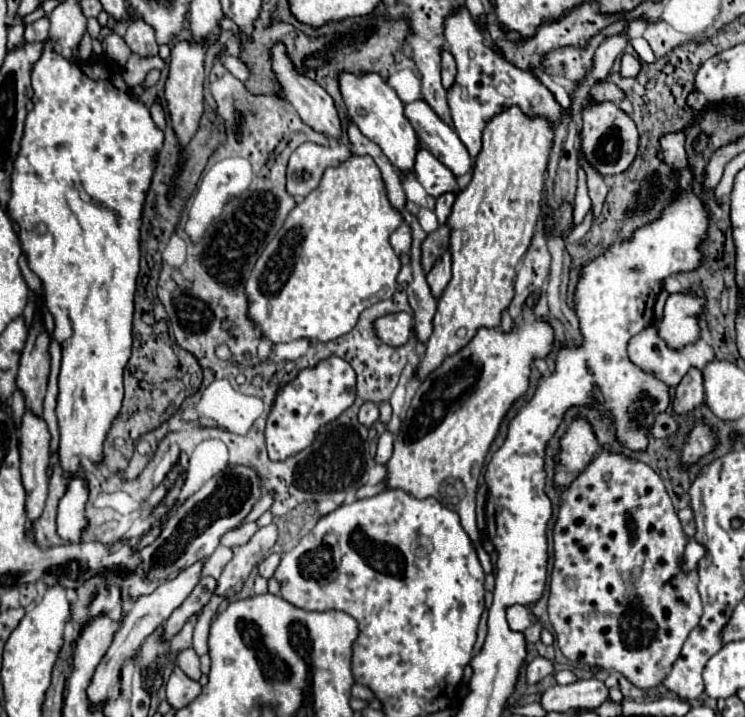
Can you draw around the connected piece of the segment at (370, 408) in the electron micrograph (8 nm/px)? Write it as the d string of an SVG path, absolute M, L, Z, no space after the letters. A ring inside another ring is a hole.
M364 402L360 406L360 412L358 412L358 420L364 424L364 426L372 426L376 420L380 418L380 410L374 402Z

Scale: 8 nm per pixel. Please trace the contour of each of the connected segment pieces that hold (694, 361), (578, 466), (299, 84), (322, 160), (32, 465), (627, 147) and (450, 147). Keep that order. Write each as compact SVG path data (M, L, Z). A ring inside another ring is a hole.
M648 326L646 330L642 330L642 334L636 334L632 340L630 340L630 346L628 346L628 356L630 360L640 366L642 370L650 370L652 374L658 374L658 378L662 378L668 386L676 388L684 374L690 370L690 366L696 366L700 370L706 368L706 364L710 364L714 360L714 350L704 342L704 340L698 340L698 342L692 342L688 346L682 346L682 348L670 348L658 334L658 330L654 326Z
M576 420L568 428L566 436L560 440L562 452L558 456L556 466L556 484L570 484L592 460L594 452L598 450L596 436L586 420Z
M276 44L272 48L272 70L278 74L278 80L282 82L282 92L286 96L286 100L296 108L298 116L302 118L304 124L308 124L312 130L328 136L328 138L334 138L338 140L342 136L342 122L340 122L340 116L338 116L338 110L334 106L334 100L330 98L330 94L318 86L314 80L306 78L306 76L300 76L292 62L286 58L286 50L282 44Z
M312 142L298 146L288 162L286 190L290 190L290 194L294 194L296 198L308 196L320 184L322 172L326 168L338 166L350 156L354 156L350 146L338 142L332 142L330 146L318 146Z
M26 410L20 422L20 470L26 488L26 512L36 520L48 494L48 462L50 462L50 432L42 416Z
M592 104L582 110L582 150L586 160L604 176L614 176L624 172L638 150L638 130L628 114L624 114L616 104Z
M416 100L412 104L406 104L404 108L406 118L414 126L418 138L422 140L424 148L428 148L446 168L454 172L454 176L464 176L472 172L472 158L458 138L456 130L452 130L448 124L444 124L432 110L426 106L426 102Z

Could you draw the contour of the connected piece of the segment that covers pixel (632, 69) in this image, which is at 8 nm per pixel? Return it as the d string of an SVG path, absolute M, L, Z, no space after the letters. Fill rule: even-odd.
M624 54L622 56L622 70L620 70L620 74L622 76L636 76L638 70L640 70L640 62L634 60L630 54Z

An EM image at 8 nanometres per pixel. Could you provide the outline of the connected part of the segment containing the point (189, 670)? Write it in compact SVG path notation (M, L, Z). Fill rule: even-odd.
M192 648L188 650L182 650L178 654L178 660L176 660L178 668L192 680L200 680L200 660L198 660L198 654L194 654Z

